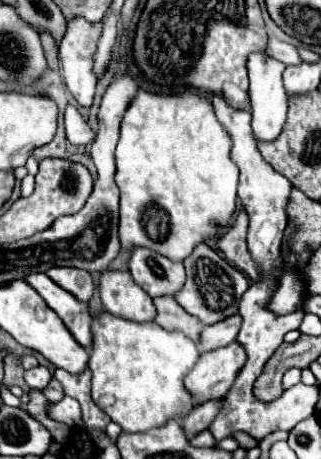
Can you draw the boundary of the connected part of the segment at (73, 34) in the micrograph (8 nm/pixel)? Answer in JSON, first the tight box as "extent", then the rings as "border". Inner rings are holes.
{"extent":[59,16,105,106],"border":[[[75,16],[75,18],[65,22],[67,30],[65,30],[65,36],[59,42],[61,76],[67,84],[67,88],[71,90],[71,94],[75,96],[75,100],[81,106],[91,106],[91,102],[93,102],[95,84],[97,84],[97,76],[95,76],[95,70],[93,70],[93,60],[95,60],[95,50],[97,50],[97,42],[99,42],[99,36],[101,36],[103,22],[105,22],[105,18],[99,20],[99,22],[87,22],[83,16]]]}

